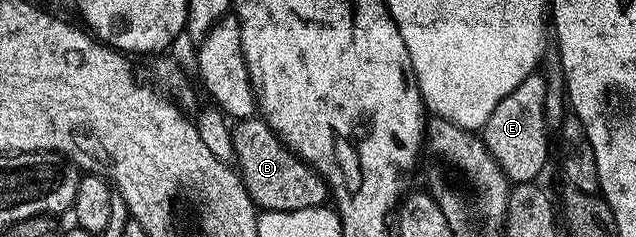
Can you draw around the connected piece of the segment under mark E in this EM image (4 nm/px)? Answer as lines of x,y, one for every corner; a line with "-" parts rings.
539,76
528,77
494,111
490,111
490,119
486,119
482,130
482,140
488,148
494,163
512,183
532,183
544,169
548,159
548,145
544,142
546,115
542,110
546,85
539,81

